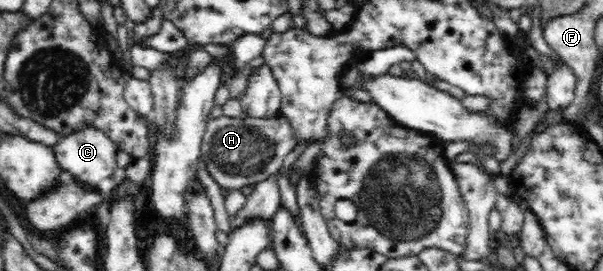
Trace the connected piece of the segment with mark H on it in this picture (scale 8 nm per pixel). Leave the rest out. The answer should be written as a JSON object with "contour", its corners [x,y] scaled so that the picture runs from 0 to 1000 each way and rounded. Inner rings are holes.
{"contour":[[[459,424],[449,439],[425,439],[408,432],[408,439],[385,439],[385,432],[362,432],[343,454],[340,498],[333,520],[333,579],[342,598],[342,620],[348,649],[358,664],[362,683],[371,697],[396,701],[403,686],[421,686],[438,661],[444,661],[448,646],[458,642],[468,624],[468,594],[471,579],[491,542],[493,513],[489,483],[484,476],[478,439]]]}

